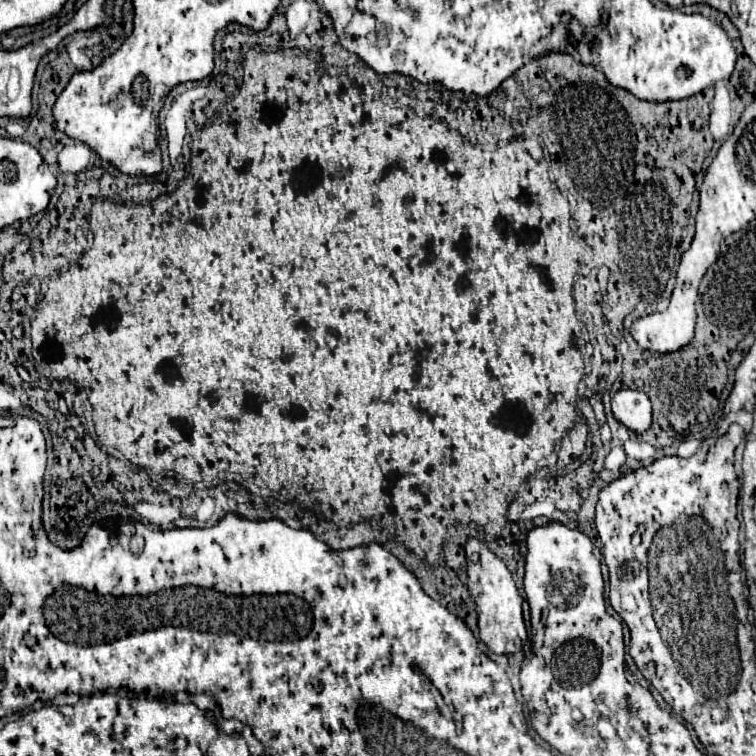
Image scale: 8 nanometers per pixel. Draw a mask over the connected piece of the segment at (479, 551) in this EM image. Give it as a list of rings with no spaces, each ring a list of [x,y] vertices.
[[[471,538],[465,546],[467,552],[467,586],[471,590],[471,598],[475,602],[475,610],[479,616],[479,634],[481,640],[495,654],[515,654],[527,642],[527,630],[521,614],[523,598],[513,582],[513,574],[505,566],[501,558],[497,558],[483,540]]]

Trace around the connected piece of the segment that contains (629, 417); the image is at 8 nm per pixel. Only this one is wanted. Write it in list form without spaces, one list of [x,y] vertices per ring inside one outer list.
[[[619,390],[613,394],[611,410],[617,422],[635,432],[645,432],[651,426],[651,402],[639,390]]]

